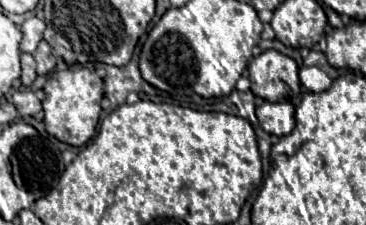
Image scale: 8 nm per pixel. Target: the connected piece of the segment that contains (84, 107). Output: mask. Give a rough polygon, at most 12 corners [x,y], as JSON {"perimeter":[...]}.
{"perimeter":[[89,68],[53,72],[45,128],[83,146],[97,128],[103,80]]}

